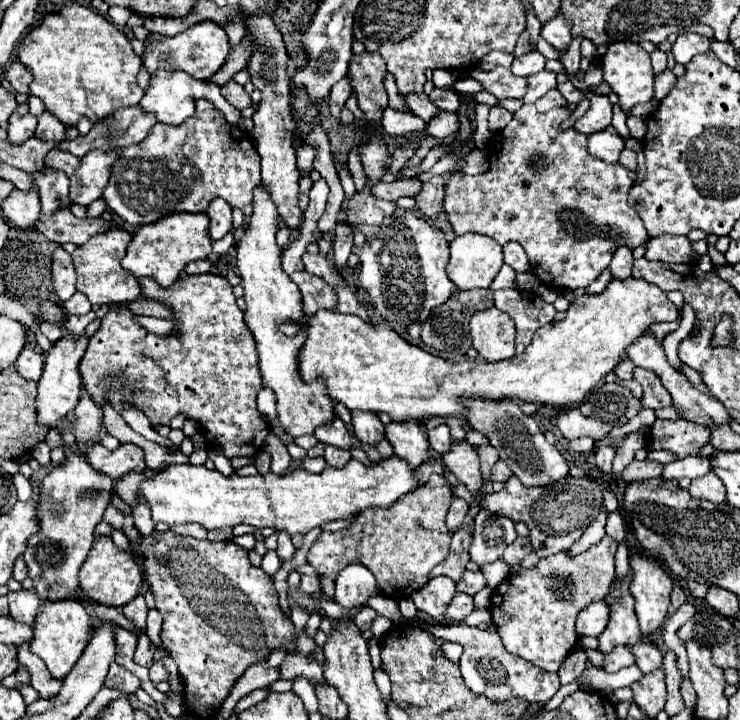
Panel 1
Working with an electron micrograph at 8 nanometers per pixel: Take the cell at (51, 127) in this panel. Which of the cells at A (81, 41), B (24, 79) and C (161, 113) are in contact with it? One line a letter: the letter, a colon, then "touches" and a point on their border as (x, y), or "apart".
A: touches (56, 117)
B: apart
C: apart

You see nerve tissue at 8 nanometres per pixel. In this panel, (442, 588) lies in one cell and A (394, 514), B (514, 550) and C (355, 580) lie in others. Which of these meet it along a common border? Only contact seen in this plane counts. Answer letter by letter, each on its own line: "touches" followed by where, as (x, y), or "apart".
A: touches (419, 589)
B: apart
C: apart

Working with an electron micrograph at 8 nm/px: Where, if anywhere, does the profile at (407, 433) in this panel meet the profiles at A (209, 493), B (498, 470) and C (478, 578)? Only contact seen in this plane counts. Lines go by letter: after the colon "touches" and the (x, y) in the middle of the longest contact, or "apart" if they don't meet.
A: touches (404, 460)
B: apart
C: apart

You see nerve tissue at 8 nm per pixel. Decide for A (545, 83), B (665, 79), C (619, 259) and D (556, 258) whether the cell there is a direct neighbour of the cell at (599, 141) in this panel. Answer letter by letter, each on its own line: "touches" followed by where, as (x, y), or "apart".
A: apart
B: apart
C: apart
D: touches (596, 157)

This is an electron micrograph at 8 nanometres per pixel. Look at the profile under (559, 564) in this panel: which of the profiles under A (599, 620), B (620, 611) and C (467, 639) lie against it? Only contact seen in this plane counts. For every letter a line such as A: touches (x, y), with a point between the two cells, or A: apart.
A: touches (580, 611)
B: touches (609, 586)
C: touches (522, 657)

